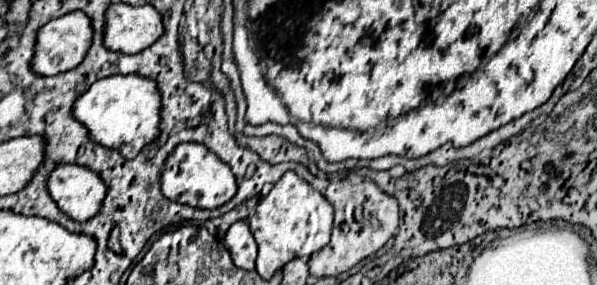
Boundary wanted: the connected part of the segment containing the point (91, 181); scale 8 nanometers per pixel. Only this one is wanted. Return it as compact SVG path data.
M59 165L49 177L49 193L59 209L75 221L87 221L99 213L107 185L95 171L81 165Z

